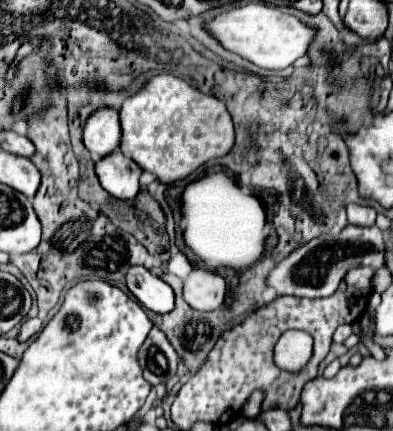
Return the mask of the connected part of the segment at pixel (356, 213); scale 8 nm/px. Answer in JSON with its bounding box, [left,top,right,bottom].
[347,205,375,227]

